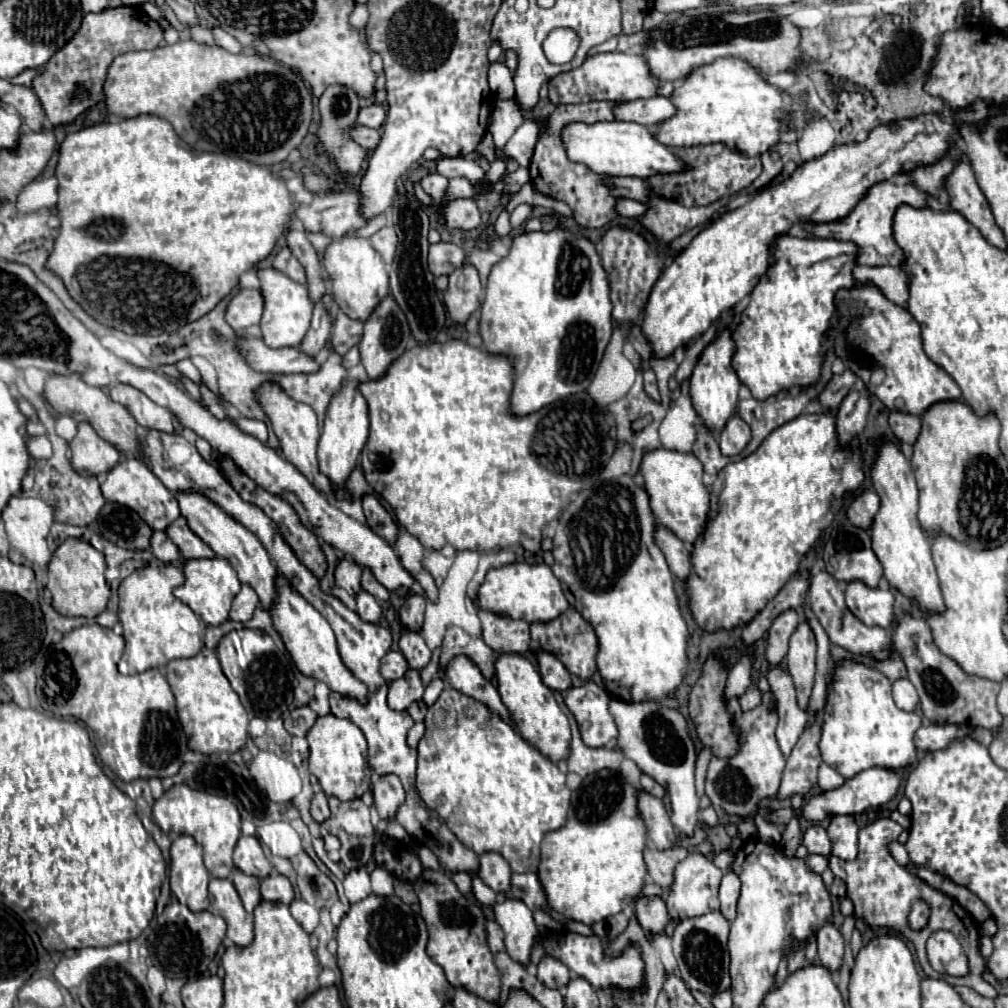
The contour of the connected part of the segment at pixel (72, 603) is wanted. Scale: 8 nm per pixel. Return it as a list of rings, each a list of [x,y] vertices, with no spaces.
[[[67,538],[55,552],[49,562],[49,580],[47,588],[53,594],[53,608],[63,616],[99,616],[111,596],[111,590],[105,582],[105,558],[99,550],[95,550],[89,542],[79,538]]]

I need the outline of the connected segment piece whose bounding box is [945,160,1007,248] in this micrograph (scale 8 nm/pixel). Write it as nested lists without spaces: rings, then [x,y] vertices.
[[[961,160],[953,166],[951,174],[945,178],[945,190],[949,194],[949,204],[953,210],[961,212],[979,232],[997,248],[1007,248],[1005,236],[995,224],[991,206],[981,192],[973,168],[967,160]]]

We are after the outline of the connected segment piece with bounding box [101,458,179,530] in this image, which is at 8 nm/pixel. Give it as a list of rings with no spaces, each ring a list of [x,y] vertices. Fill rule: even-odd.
[[[137,458],[119,460],[119,466],[115,466],[115,470],[107,472],[105,480],[101,482],[101,490],[109,502],[119,502],[121,506],[135,510],[153,530],[165,530],[179,516],[179,506],[177,506],[175,494],[169,492],[163,486],[163,482]]]

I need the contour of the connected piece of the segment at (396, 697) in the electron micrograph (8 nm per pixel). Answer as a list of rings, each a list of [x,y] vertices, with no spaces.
[[[407,670],[407,674],[389,684],[389,706],[393,710],[407,710],[411,702],[423,698],[423,684],[417,670]]]

